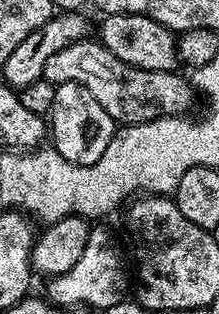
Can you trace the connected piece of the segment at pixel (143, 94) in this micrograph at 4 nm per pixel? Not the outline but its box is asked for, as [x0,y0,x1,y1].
[42,41,196,125]

